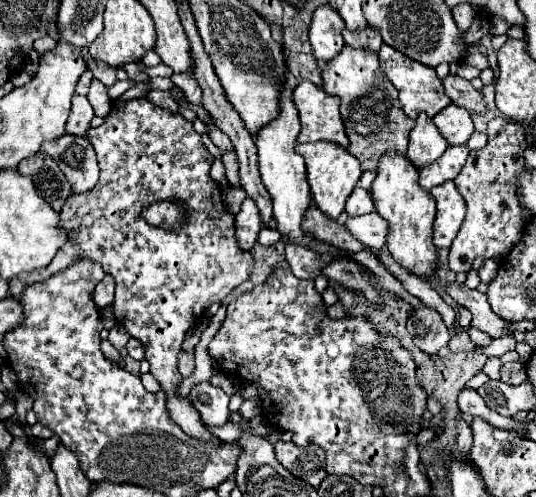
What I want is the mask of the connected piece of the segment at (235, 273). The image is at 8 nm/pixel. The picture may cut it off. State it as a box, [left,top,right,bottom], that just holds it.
[60,98,254,442]

